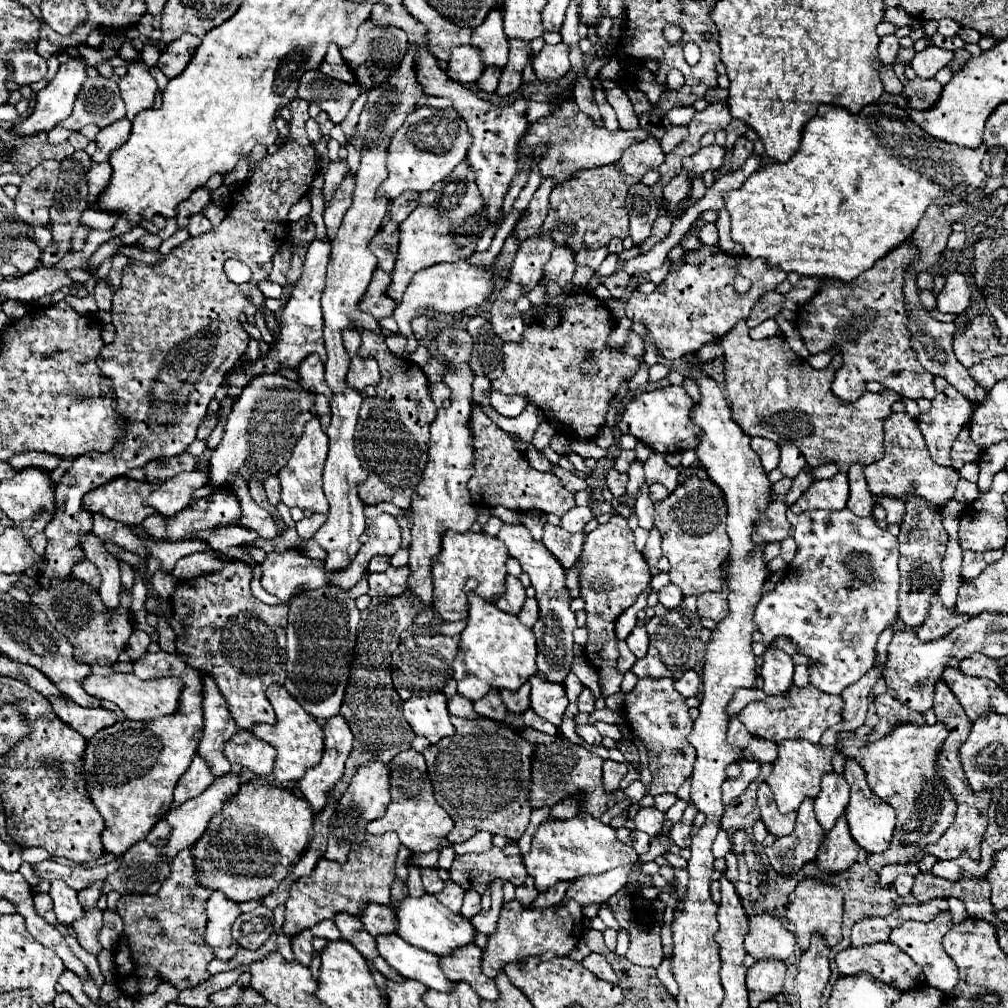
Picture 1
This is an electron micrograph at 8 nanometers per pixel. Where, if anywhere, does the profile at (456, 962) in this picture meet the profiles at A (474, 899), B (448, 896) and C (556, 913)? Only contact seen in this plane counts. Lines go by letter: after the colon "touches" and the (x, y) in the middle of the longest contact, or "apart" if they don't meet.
A: apart
B: apart
C: touches (481, 969)

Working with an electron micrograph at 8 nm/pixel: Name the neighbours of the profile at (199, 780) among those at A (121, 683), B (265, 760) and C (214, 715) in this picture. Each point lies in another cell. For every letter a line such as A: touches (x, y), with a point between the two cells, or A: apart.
A: apart
B: apart
C: touches (207, 762)

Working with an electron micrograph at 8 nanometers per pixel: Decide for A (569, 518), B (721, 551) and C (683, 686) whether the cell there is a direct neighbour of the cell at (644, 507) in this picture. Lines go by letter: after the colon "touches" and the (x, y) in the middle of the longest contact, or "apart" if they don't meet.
A: apart
B: touches (653, 514)
C: apart

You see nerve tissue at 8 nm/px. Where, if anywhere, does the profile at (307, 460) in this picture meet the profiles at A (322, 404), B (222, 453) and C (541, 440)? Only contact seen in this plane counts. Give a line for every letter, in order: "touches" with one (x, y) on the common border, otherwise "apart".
A: touches (320, 424)
B: touches (296, 442)
C: apart

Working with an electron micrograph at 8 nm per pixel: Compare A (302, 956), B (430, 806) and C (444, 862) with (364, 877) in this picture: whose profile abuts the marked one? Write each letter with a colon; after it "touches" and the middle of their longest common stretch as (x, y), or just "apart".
A: touches (298, 932)
B: touches (385, 833)
C: apart

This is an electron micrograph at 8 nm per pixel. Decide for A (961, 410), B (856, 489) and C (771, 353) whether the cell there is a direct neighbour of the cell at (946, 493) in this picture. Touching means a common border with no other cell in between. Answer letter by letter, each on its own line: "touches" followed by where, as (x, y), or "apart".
A: touches (928, 448)
B: touches (867, 483)
C: touches (883, 442)

